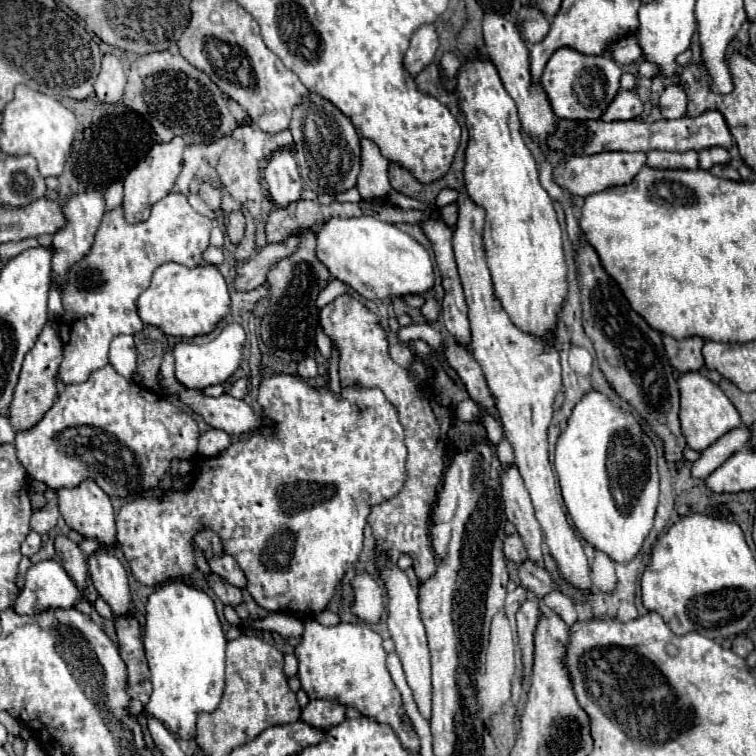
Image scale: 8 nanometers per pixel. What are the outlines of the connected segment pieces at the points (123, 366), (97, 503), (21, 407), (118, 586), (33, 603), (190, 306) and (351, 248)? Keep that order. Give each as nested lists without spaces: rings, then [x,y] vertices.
[[[118,335],[110,345],[110,365],[122,375],[132,379],[136,371],[136,347],[132,335]]]
[[[82,481],[72,489],[58,489],[58,509],[66,525],[84,537],[94,537],[106,545],[116,541],[110,497],[94,481]]]
[[[48,321],[46,327],[44,327],[44,331],[38,337],[34,349],[26,353],[18,385],[14,389],[14,399],[12,399],[12,405],[8,409],[10,423],[12,423],[14,431],[30,429],[32,425],[36,425],[42,419],[42,415],[56,401],[56,395],[58,395],[58,391],[56,391],[56,373],[58,373],[60,361],[62,361],[62,341],[58,337],[56,323]]]
[[[106,549],[88,555],[88,575],[100,597],[112,607],[114,615],[130,611],[128,577],[122,563]]]
[[[56,559],[40,561],[26,573],[26,585],[14,601],[14,611],[20,615],[40,613],[44,609],[70,609],[80,599],[80,589],[70,579],[66,569]]]
[[[164,263],[154,271],[150,287],[138,297],[136,305],[146,325],[154,325],[166,335],[192,339],[210,333],[220,319],[230,315],[230,293],[224,277],[214,265],[188,269],[178,263]]]
[[[350,217],[350,219],[328,219],[318,225],[316,235],[316,257],[330,271],[334,279],[344,281],[356,293],[366,299],[386,299],[392,295],[408,295],[408,293],[424,293],[434,285],[434,271],[430,253],[414,241],[408,233],[396,229],[396,225],[382,223],[374,217]]]

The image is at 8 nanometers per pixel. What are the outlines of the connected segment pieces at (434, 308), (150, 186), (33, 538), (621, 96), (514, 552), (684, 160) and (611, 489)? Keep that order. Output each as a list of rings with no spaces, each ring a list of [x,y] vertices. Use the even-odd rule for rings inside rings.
[[[434,297],[426,299],[426,303],[424,303],[424,307],[422,307],[422,313],[424,313],[424,317],[426,317],[428,321],[436,321],[436,317],[438,317],[438,311],[440,311],[440,305],[438,305],[438,301],[436,301]]]
[[[174,137],[168,143],[156,143],[148,155],[144,157],[142,163],[138,163],[132,173],[128,173],[126,181],[124,181],[124,213],[126,213],[126,221],[136,223],[136,221],[144,221],[148,219],[150,207],[160,201],[164,195],[170,193],[170,189],[174,187],[180,171],[182,171],[182,163],[184,163],[184,151],[186,151],[188,143],[182,137]]]
[[[32,531],[32,533],[30,533],[26,539],[24,539],[24,543],[22,543],[22,555],[24,555],[24,557],[32,557],[34,553],[38,553],[40,543],[42,543],[40,535]]]
[[[618,91],[616,99],[608,105],[602,121],[620,121],[620,119],[636,119],[644,111],[644,103],[634,91]]]
[[[518,533],[506,537],[506,541],[504,541],[504,555],[506,555],[506,559],[510,559],[510,561],[514,561],[518,565],[528,559],[528,551],[524,549],[524,541],[522,541],[522,537]]]
[[[648,151],[648,165],[656,169],[698,169],[696,151]]]
[[[588,391],[574,405],[568,427],[558,437],[554,467],[566,509],[580,535],[596,549],[604,551],[612,561],[628,563],[640,551],[646,535],[650,533],[658,507],[660,477],[656,467],[656,447],[652,439],[642,431],[640,421],[630,411],[624,411],[620,405],[612,403],[604,393]]]

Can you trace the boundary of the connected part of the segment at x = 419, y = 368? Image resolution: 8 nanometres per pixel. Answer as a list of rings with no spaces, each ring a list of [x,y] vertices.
[[[344,293],[330,301],[320,311],[320,325],[340,351],[342,385],[358,383],[362,387],[378,387],[384,391],[386,399],[398,409],[408,447],[408,479],[404,489],[394,499],[372,507],[368,525],[372,527],[376,551],[386,551],[394,563],[402,553],[408,553],[414,559],[414,571],[418,575],[418,581],[426,581],[436,571],[436,559],[430,545],[428,527],[444,473],[444,435],[450,427],[450,411],[432,399],[432,391],[428,387],[418,389],[420,383],[426,385],[426,377],[432,373],[432,369],[426,369],[422,361],[416,359],[416,377],[410,377],[400,365],[396,365],[388,355],[388,341],[378,317],[352,295]]]

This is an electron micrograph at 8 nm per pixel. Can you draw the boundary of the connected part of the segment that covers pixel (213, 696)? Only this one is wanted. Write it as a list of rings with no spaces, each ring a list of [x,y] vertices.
[[[182,581],[162,585],[148,597],[144,647],[154,685],[154,693],[144,707],[144,713],[158,719],[170,733],[178,735],[180,739],[194,739],[198,715],[216,711],[225,687],[226,637],[225,633],[222,633],[214,601],[204,591],[198,591]]]

